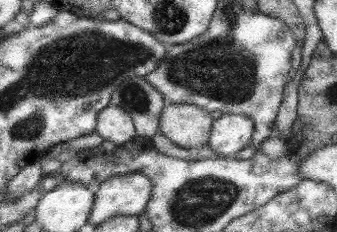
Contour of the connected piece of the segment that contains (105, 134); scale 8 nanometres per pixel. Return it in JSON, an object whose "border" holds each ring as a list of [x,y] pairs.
{"border":[[[110,105],[98,114],[95,132],[114,145],[136,138],[132,117],[120,109],[120,106]]]}

